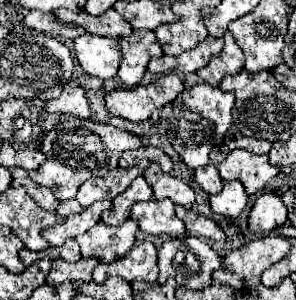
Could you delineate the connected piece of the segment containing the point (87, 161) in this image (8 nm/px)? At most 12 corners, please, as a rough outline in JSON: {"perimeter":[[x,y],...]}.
{"perimeter":[[72,113],[46,135],[36,183],[72,199],[140,139]]}

